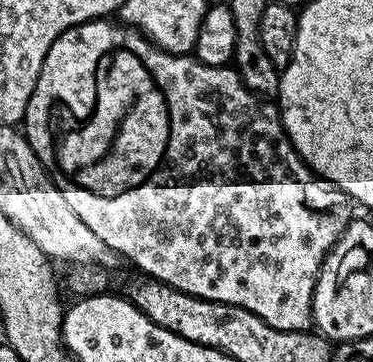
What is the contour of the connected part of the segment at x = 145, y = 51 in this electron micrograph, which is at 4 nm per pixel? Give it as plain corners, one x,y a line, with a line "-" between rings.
96,19
87,21
84,25
75,25
71,29
67,29
53,43
53,47
49,47
49,51
45,55
45,63
41,67
41,75
37,79
37,87
33,91
33,95
27,104
27,115
25,118
25,136
27,142
33,147
33,151
37,155
37,159
49,159
53,155
53,163
49,161
49,171
54,170
62,179
69,179
67,169
61,161
61,135
63,129
45,129
45,121
47,121
47,111
51,107
51,103
55,99
62,99
65,103
72,99
89,99
89,87
91,87
91,71
93,65
97,63
99,55
103,49
109,49
113,45
127,45
131,49
135,49
143,61
149,65
149,69
153,71
154,88
161,95
163,105
165,105
165,115
167,115
167,137
165,137
165,145
163,151
157,159
157,163
153,167
149,167
149,177
151,181
137,193
129,193
123,195
119,199
107,201
101,197
91,197
89,193
83,193
79,189
70,189
66,193
69,199
69,207
73,207
73,212
77,214
77,219
81,219
81,223
85,223
85,227
89,227
89,231
93,231
93,235
97,235
97,239
101,239
107,246
115,250
120,258
128,257
137,268
143,272
148,278
163,281
167,285
173,286
175,289
185,291
194,297
201,299
209,299
210,301
220,301
221,303
229,303
237,307
245,307
245,311
253,311
253,315
257,315
265,323
269,323
269,327
280,329
281,331
289,331
290,333
302,333
312,328
313,322
311,312
313,311
313,291
315,284
319,278
319,272
323,266
323,261
327,258
327,253
337,242
339,236
347,229
347,224
353,220
353,202
351,196
345,191
341,191
341,187
337,187
329,179
319,177
311,168
299,158
299,152
293,147
293,143
287,137
287,132
283,126
283,117
279,114
278,104
274,100
266,97
260,97
258,93
254,93
246,83
239,77
239,72
233,67
225,65
206,65
200,61
196,61
191,55
176,55
167,53
164,49
158,49
156,45
137,29
132,29
122,23
114,25
111,19

